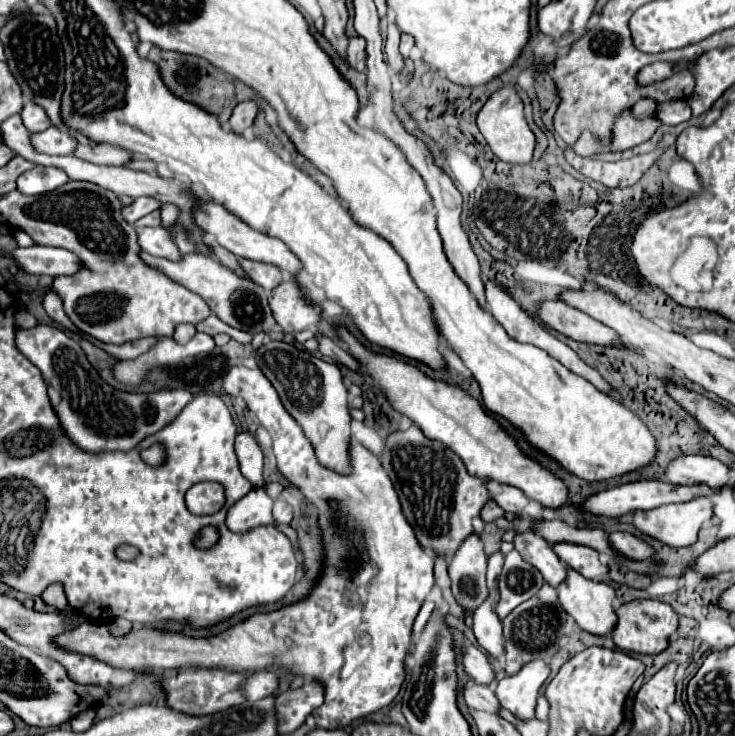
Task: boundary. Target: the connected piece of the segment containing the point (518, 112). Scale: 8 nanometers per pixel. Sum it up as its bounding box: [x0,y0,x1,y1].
[478,88,536,164]

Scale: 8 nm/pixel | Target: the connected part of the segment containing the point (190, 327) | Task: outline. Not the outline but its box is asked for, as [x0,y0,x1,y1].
[174,324,196,344]

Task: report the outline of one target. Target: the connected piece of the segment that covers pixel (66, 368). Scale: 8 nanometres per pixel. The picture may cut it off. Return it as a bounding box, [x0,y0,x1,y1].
[16,324,194,454]

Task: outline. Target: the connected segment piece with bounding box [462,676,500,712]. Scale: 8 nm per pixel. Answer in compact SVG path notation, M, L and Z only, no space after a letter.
M470 676L466 680L462 692L464 692L464 700L470 708L478 708L478 710L486 710L486 712L496 712L500 708L494 692L490 688L486 688L486 684L474 682L474 678L470 678Z

